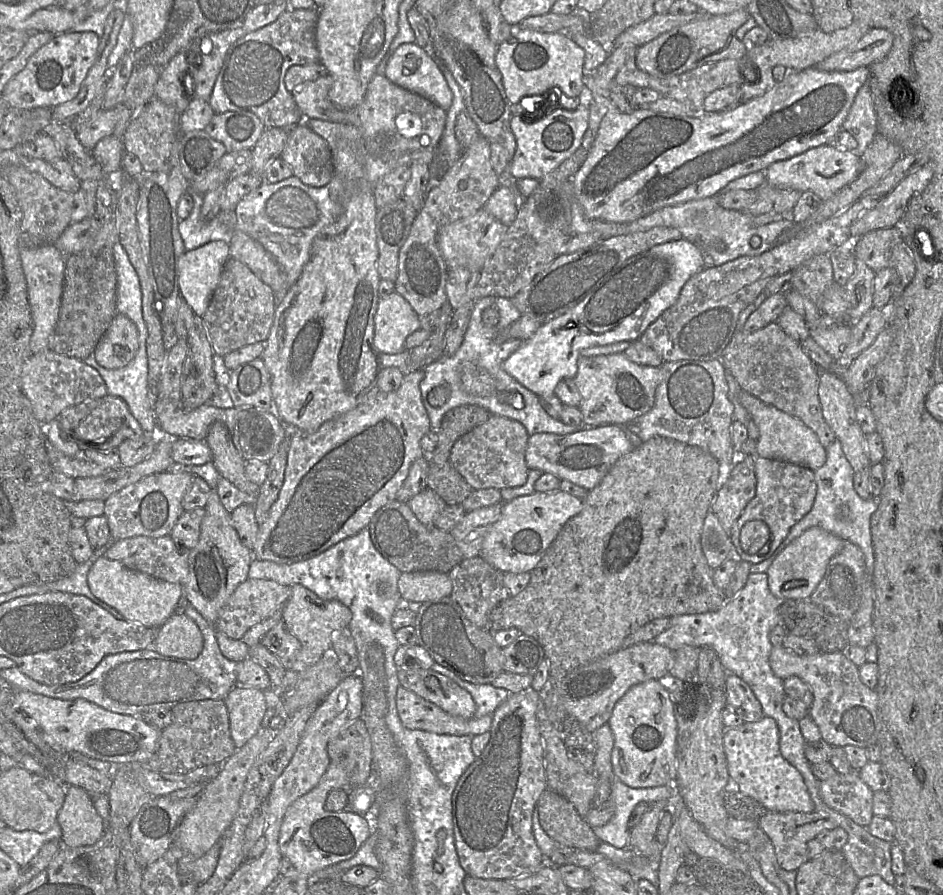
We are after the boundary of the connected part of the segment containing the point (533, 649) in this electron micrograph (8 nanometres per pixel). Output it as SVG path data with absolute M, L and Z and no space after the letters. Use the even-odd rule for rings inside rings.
M520 634L513 642L502 648L503 670L516 674L534 675L544 659L544 650L531 636Z

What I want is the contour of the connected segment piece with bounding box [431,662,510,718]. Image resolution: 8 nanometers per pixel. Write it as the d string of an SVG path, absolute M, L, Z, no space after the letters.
M436 662L433 664L431 669L446 677L449 677L460 687L470 693L476 705L474 717L477 718L485 715L493 715L496 708L510 695L508 690L495 687L493 684L473 684L466 682L452 671Z

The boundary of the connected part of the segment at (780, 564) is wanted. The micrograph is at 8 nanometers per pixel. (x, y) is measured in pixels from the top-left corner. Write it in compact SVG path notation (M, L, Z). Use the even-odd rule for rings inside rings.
M812 527L803 532L777 555L767 569L767 583L771 594L787 600L809 600L823 578L830 559L843 545L841 538L820 527Z

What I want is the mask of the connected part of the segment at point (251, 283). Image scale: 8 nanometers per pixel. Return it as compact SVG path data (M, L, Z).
M230 257L224 264L219 283L202 316L211 348L220 358L243 346L264 343L274 319L273 290L245 264Z

